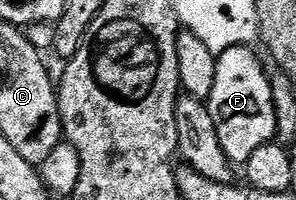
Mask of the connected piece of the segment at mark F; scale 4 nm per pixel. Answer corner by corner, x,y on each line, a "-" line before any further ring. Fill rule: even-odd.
248,46
236,47
218,56
214,90
206,101
218,130
218,142
222,142
222,150
226,150
229,160
236,166
247,165
250,154
254,154
258,146
266,146
277,139
270,72
252,50

